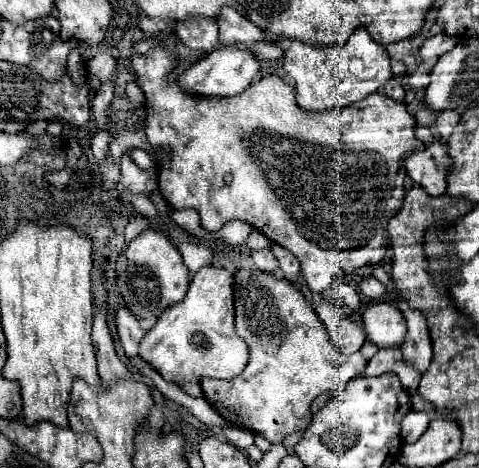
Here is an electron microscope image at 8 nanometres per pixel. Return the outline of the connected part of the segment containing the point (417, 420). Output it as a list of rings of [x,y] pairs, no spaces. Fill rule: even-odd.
[[[416,411],[406,413],[402,419],[402,431],[400,431],[402,441],[414,443],[428,429],[428,423],[430,423],[430,417],[424,413],[416,413]]]

